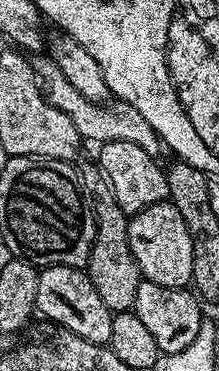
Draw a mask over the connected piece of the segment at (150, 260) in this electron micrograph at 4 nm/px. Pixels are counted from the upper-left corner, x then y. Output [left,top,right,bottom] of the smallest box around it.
[127,199,193,288]

